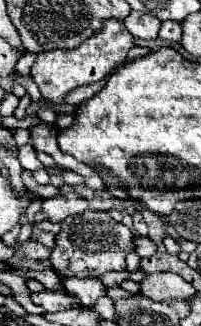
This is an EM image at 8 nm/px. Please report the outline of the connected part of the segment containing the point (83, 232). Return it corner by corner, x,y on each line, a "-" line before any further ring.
86,210
84,214
68,216
60,224
60,234
56,234
56,246
52,250
52,266
60,280
66,276
98,278
104,272
126,270
126,254
132,250
132,232
122,222
114,222
108,212

